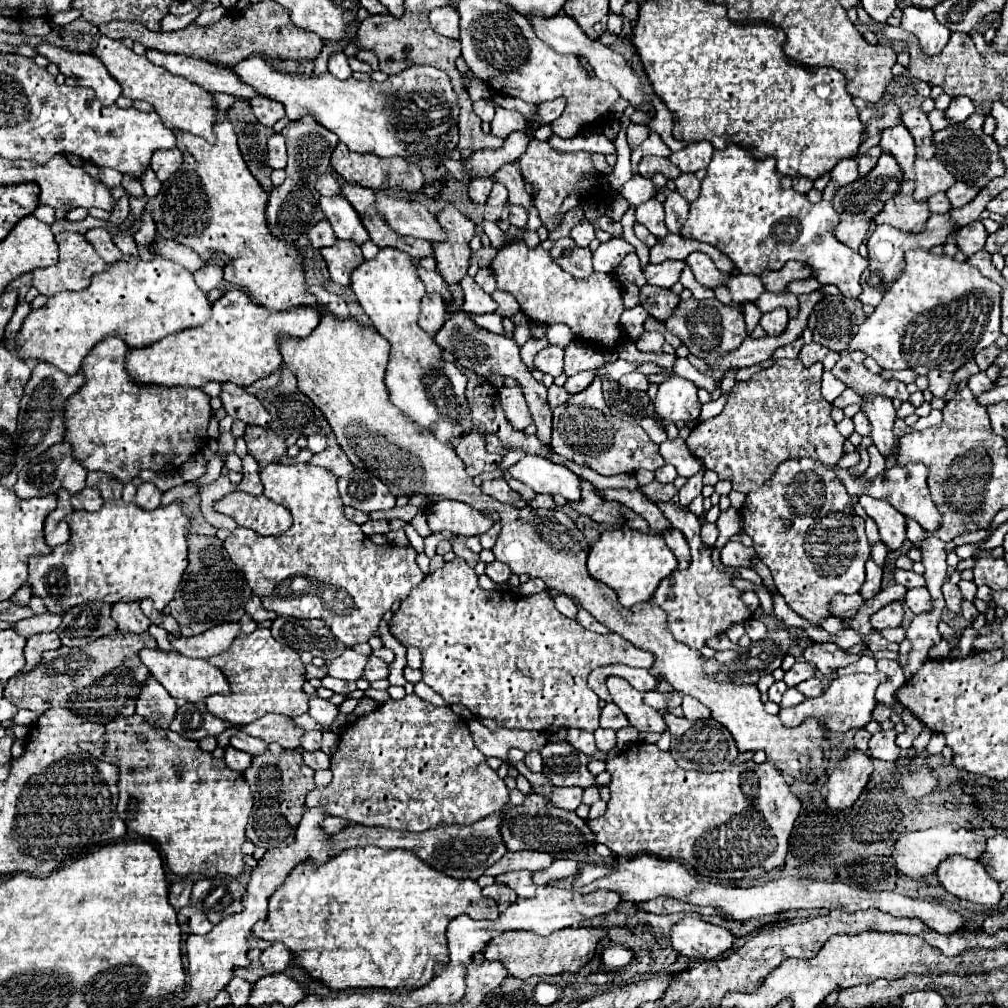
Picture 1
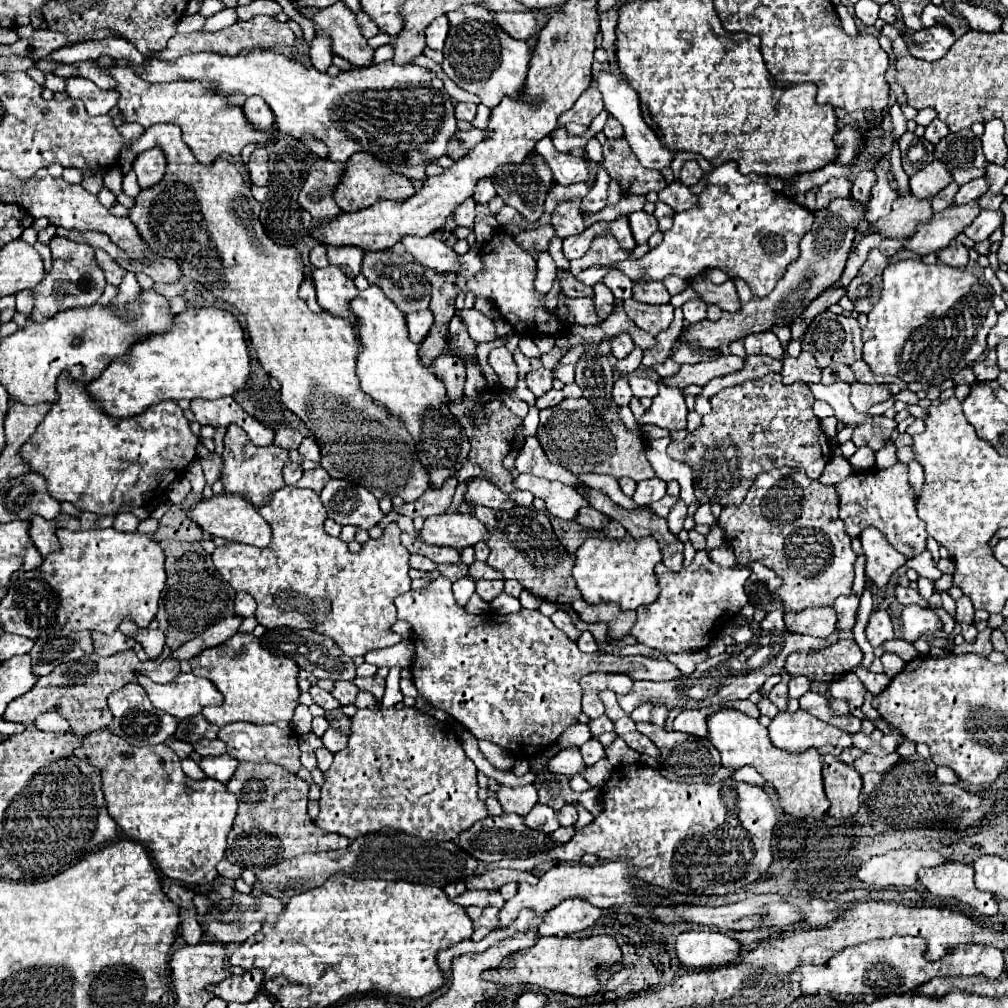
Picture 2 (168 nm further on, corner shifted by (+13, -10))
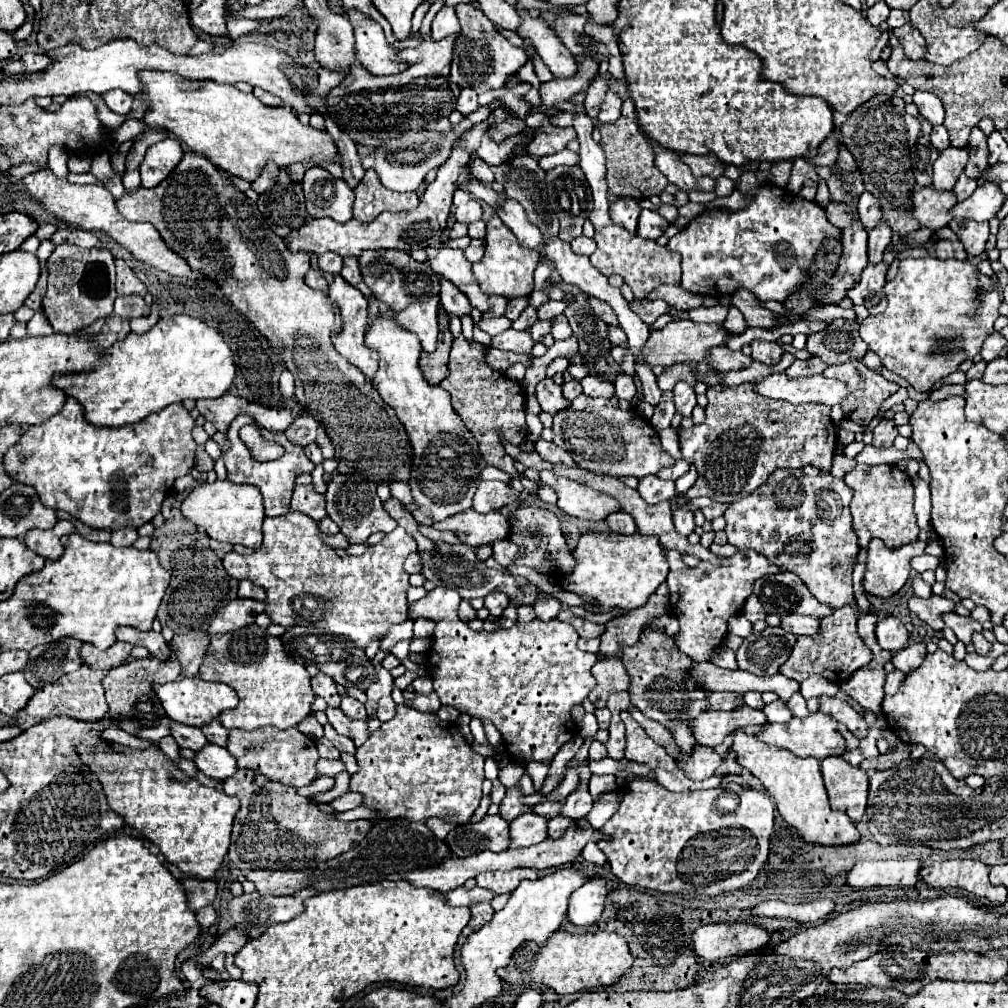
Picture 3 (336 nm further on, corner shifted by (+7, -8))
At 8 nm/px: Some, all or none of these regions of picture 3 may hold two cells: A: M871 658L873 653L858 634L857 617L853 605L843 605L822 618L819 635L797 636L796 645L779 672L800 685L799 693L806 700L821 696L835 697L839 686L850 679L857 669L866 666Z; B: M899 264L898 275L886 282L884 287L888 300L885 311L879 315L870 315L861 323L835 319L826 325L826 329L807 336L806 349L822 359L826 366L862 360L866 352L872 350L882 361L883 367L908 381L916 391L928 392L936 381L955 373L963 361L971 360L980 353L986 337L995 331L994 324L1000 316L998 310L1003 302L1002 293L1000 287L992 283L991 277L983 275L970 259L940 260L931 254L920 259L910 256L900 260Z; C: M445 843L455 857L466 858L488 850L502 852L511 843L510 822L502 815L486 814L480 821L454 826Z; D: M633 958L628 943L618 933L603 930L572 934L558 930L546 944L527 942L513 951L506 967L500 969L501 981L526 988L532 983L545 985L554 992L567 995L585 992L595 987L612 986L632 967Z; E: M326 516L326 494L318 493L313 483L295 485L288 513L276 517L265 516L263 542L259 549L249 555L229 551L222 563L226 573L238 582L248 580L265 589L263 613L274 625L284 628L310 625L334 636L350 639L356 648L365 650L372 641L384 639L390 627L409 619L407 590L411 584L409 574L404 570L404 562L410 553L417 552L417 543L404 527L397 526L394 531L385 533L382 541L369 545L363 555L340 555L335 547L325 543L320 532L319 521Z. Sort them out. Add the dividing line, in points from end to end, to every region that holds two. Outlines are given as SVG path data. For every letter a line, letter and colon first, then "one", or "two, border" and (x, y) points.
A: two, border (798, 683), (810, 674), (817, 673), (839, 685)
B: two, border (860, 323), (858, 329), (859, 336), (869, 349)
C: one
D: one
E: two, border (290, 510), (304, 512), (312, 519), (318, 521)

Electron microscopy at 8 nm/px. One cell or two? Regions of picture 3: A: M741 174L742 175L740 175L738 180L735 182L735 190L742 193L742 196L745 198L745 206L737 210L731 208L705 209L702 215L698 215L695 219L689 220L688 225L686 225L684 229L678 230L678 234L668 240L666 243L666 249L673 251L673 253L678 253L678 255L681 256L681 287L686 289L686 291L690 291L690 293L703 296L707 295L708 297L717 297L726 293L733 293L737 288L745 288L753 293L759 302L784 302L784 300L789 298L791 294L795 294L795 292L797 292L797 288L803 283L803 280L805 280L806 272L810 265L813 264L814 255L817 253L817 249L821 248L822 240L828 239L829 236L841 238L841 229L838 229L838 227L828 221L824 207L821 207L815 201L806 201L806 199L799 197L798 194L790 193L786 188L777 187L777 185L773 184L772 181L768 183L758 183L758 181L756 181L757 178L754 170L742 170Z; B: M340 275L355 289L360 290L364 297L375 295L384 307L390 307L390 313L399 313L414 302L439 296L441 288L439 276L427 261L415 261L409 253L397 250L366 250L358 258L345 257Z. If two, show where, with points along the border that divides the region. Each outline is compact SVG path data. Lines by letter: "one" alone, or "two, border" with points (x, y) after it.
A: one
B: two, border (357, 258), (363, 282), (371, 293)

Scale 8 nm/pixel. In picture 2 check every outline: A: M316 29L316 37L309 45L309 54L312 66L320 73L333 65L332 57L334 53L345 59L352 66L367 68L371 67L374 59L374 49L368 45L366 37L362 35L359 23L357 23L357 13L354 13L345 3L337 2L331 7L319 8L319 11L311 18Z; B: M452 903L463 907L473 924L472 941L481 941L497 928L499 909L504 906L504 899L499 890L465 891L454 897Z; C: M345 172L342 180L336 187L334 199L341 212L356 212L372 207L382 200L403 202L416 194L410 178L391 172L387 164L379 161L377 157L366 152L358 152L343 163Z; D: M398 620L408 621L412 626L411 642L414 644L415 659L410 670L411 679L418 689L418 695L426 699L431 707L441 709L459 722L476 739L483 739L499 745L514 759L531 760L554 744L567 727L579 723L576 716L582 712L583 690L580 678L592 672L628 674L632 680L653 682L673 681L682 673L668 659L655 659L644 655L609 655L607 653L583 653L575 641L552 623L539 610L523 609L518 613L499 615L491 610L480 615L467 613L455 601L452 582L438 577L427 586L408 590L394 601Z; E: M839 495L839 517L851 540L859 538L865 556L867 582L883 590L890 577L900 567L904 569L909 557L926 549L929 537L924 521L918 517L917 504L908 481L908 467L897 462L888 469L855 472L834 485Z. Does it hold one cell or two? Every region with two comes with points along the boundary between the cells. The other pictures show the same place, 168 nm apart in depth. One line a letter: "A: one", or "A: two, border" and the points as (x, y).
A: two, border (316, 30), (320, 28), (327, 32), (334, 52)
B: two, border (465, 909), (472, 905), (479, 907), (490, 905), (498, 910)
C: one
D: one
E: two, border (859, 537), (866, 529), (873, 526), (890, 545), (908, 558)

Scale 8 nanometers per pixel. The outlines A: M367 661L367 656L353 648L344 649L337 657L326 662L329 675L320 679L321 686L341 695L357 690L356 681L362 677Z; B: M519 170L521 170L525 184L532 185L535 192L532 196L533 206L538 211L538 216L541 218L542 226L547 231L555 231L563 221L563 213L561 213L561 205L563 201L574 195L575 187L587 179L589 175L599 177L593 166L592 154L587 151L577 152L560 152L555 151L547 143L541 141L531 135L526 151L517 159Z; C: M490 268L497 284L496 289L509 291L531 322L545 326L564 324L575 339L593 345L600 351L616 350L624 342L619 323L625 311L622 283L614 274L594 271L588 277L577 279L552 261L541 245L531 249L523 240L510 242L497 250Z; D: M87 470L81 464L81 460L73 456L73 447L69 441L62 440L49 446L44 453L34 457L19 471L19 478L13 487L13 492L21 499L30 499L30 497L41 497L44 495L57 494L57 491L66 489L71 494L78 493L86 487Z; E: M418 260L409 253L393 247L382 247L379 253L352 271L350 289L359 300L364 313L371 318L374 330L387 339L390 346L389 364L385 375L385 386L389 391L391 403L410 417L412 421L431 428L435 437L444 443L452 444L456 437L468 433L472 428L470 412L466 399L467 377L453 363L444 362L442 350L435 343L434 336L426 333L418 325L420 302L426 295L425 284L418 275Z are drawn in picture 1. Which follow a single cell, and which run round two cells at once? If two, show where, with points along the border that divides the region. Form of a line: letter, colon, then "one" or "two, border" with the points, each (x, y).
A: two, border (328, 676), (342, 679), (355, 681)
B: one
C: one
D: one
E: one

